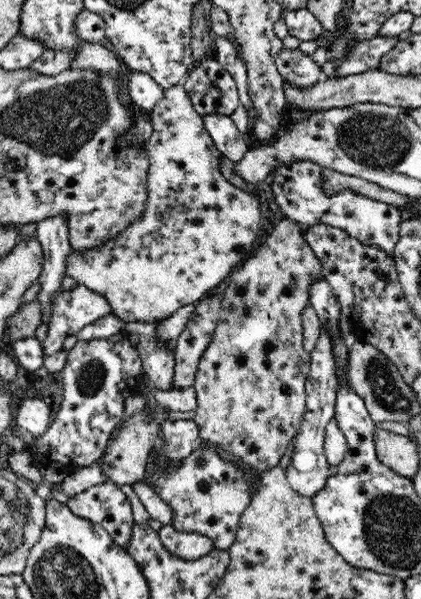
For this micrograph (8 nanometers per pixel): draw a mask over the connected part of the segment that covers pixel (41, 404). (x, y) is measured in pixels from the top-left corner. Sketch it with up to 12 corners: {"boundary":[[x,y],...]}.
{"boundary":[[39,398],[25,400],[16,426],[36,438],[53,420],[50,406]]}

